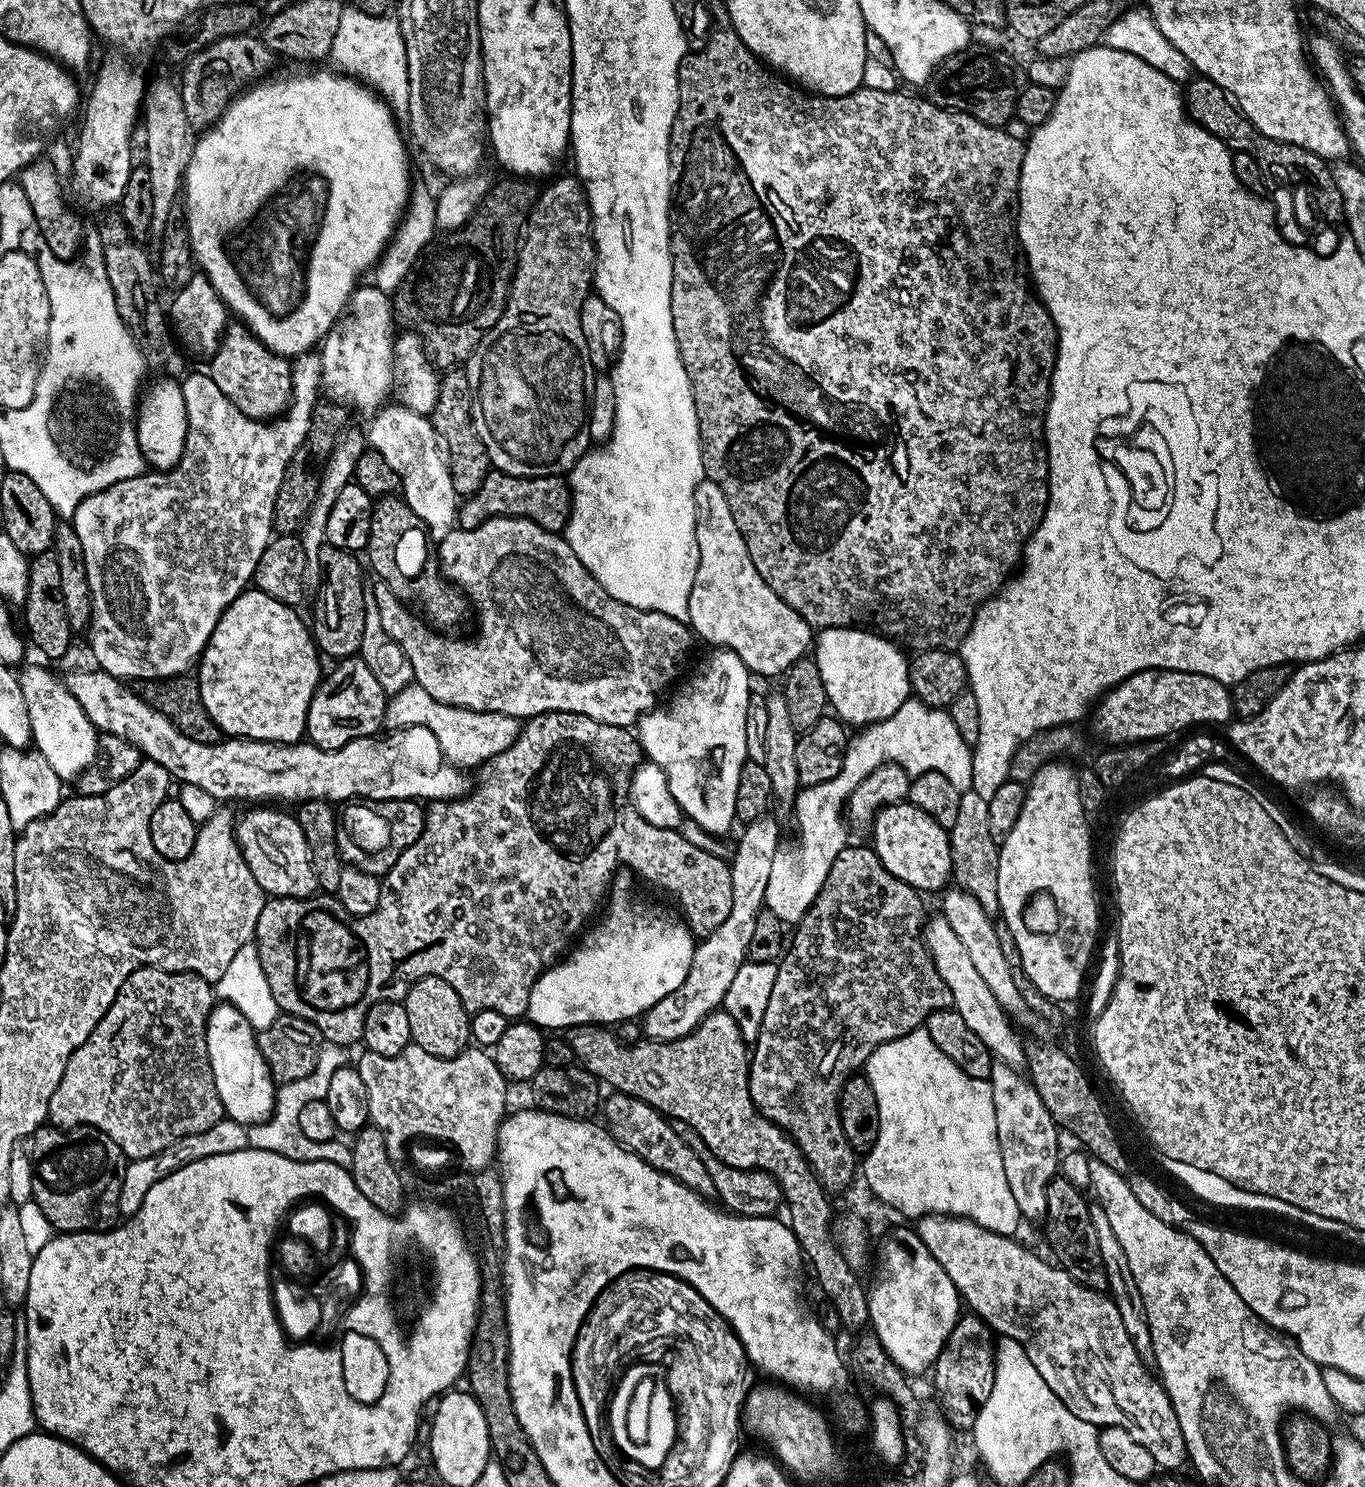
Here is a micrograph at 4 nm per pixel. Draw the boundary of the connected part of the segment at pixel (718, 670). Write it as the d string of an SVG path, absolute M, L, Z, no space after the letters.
M713 649L696 668L696 673L673 694L668 705L657 706L645 712L638 721L638 739L643 752L653 764L666 774L670 794L688 816L704 832L724 836L737 823L734 798L738 794L738 774L748 759L746 750L746 710L748 709L748 667L733 651Z

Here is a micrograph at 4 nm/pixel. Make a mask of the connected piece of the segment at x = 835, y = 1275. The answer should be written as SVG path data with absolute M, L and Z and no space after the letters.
M723 1010L711 1012L690 1034L677 1040L660 1042L641 1038L634 1044L627 1044L616 1037L611 1027L603 1024L576 1024L567 1029L566 1038L570 1042L570 1050L574 1050L577 1061L597 1080L609 1089L625 1092L628 1096L638 1098L650 1106L654 1106L663 1116L673 1121L681 1120L706 1142L706 1146L726 1166L735 1168L756 1168L760 1172L769 1172L780 1182L783 1203L788 1208L787 1223L800 1243L800 1250L805 1261L812 1263L812 1272L824 1291L823 1299L838 1310L838 1318L845 1329L864 1330L868 1323L868 1293L865 1285L860 1285L857 1269L846 1262L839 1244L836 1243L834 1231L834 1215L829 1193L824 1191L822 1182L816 1177L816 1171L802 1154L796 1141L770 1122L762 1113L756 1111L756 1103L750 1098L748 1089L748 1070L750 1067L750 1044L744 1040L737 1022Z

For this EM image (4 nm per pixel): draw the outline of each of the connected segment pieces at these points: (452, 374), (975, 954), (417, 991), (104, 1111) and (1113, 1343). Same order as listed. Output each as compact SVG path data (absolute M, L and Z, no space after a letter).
M464 370L445 371L439 381L438 402L434 402L430 419L442 442L446 442L448 469L452 475L456 495L467 498L484 485L490 471L486 446L482 446L482 438L478 438L472 421L472 387L468 381L468 373Z
M955 891L943 893L943 896L945 895L944 908L942 908L943 916L950 922L954 934L958 934L962 946L966 946L975 968L978 969L978 974L985 980L986 986L990 986L990 994L994 994L994 998L998 998L998 1002L1004 1007L1005 1012L1009 1014L1023 1013L1025 1011L1024 999L1022 994L1018 994L1018 986L1014 986L1014 978L1010 975L1010 966L1007 964L998 942L993 917L988 916L986 910L982 910L982 906L978 906L978 902L969 892Z
M423 976L422 979L415 980L402 1003L410 1018L412 1043L426 1050L426 1054L450 1058L469 1047L468 1035L472 1032L468 1025L470 1013L462 1006L462 998L458 998L454 986L450 986L450 982L441 976Z
M145 966L133 970L118 990L114 1002L106 1010L106 1014L100 1019L98 1026L94 1026L90 1038L86 1038L86 1042L82 1042L82 1046L78 1046L78 1050L74 1050L74 1054L70 1054L70 1058L66 1062L66 1070L62 1074L62 1082L58 1082L58 1090L54 1090L54 1094L50 1094L48 1120L51 1127L86 1127L102 1130L106 1134L110 1134L110 1138L114 1138L114 1142L118 1142L118 1146L129 1161L134 1161L166 1150L166 1146L178 1142L178 1138L186 1138L190 1134L202 1134L206 1130L210 1130L210 1126L214 1126L219 1120L225 1119L222 1098L218 1098L218 1086L214 1086L214 1074L210 1070L210 1058L206 1050L206 1026L213 1007L213 985L209 981L203 980L198 974L167 972L165 968L155 966Z
M921 1216L915 1221L914 1227L918 1238L922 1238L922 1242L926 1242L926 1250L930 1250L930 1254L934 1254L934 1258L938 1258L938 1266L942 1266L942 1270L946 1270L946 1274L950 1274L950 1282L954 1282L954 1286L960 1292L961 1301L967 1307L969 1304L972 1307L969 1309L975 1315L982 1317L993 1333L1014 1338L1014 1342L1018 1342L1022 1346L1022 1350L1026 1350L1026 1355L1029 1356L1030 1362L1034 1362L1038 1374L1042 1374L1046 1386L1050 1386L1050 1390L1054 1390L1054 1394L1058 1394L1058 1398L1062 1398L1066 1407L1074 1414L1078 1414L1078 1418L1082 1418L1082 1422L1090 1422L1100 1428L1126 1430L1126 1434L1130 1434L1130 1438L1134 1438L1134 1442L1138 1442L1138 1446L1146 1446L1146 1450L1150 1450L1157 1469L1176 1470L1172 1468L1180 1468L1186 1464L1188 1451L1186 1450L1186 1442L1182 1438L1182 1426L1178 1426L1178 1418L1174 1414L1174 1406L1168 1395L1164 1393L1164 1385L1153 1375L1149 1365L1145 1364L1138 1352L1134 1350L1134 1344L1130 1342L1130 1334L1126 1334L1126 1326L1122 1326L1122 1314L1118 1314L1118 1306L1112 1300L1111 1295L1095 1292L1092 1288L1082 1286L1074 1278L1070 1278L1070 1274L1066 1274L1063 1268L1052 1262L1047 1264L1042 1257L1035 1256L1030 1249L1023 1248L1018 1242L1019 1239L994 1234L990 1230L978 1226L973 1220L967 1220L961 1216Z

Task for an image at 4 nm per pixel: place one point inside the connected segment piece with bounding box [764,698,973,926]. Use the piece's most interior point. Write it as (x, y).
(921, 739)

